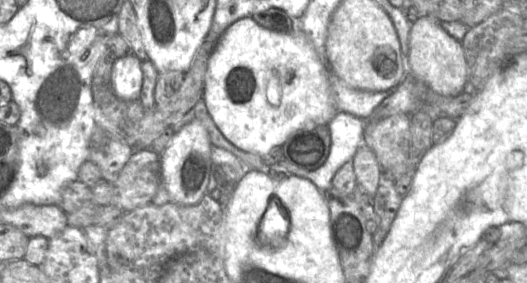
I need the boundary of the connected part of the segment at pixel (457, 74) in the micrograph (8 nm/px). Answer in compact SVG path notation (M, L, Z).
M433 16L421 17L413 23L408 60L414 78L426 85L435 96L457 96L469 89L467 61L462 44L448 34Z

